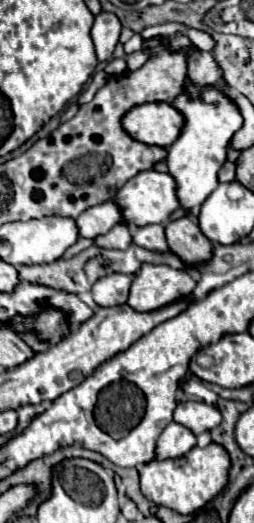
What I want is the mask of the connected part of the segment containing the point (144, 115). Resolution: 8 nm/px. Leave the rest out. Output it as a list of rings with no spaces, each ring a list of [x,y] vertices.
[[[143,103],[129,109],[121,125],[135,141],[165,149],[179,137],[183,117],[169,103]]]

